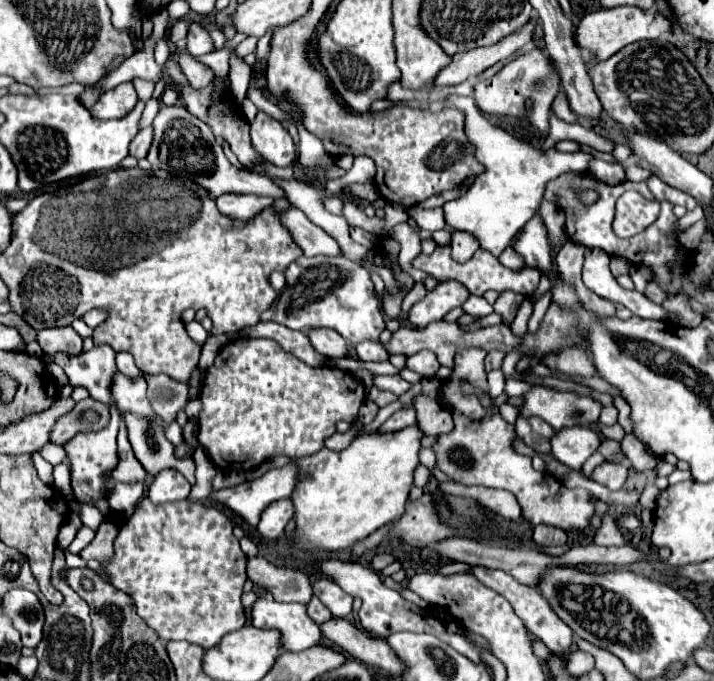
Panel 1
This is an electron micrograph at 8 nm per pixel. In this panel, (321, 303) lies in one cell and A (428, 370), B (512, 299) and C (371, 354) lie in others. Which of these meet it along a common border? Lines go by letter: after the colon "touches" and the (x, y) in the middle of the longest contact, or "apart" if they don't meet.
A: apart
B: apart
C: touches (365, 340)

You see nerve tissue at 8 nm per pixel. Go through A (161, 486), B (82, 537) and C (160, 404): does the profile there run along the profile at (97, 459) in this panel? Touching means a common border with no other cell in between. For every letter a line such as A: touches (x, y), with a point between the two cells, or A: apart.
A: apart
B: apart
C: apart

